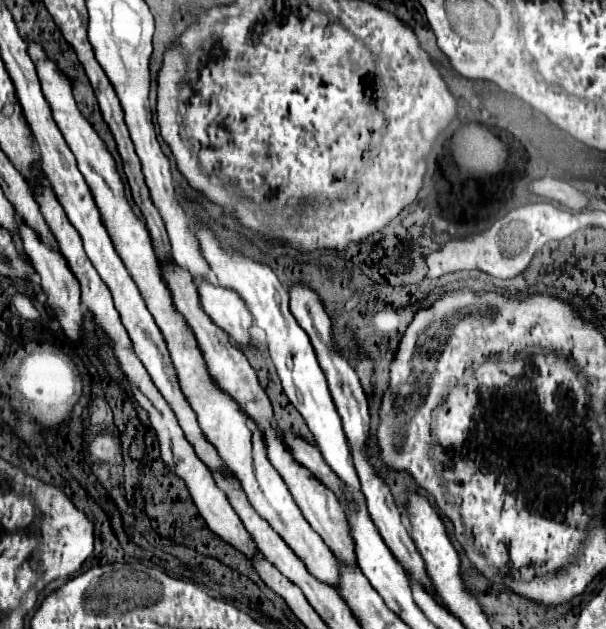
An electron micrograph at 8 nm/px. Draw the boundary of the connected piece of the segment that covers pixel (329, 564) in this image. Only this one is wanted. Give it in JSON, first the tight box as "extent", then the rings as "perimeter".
{"extent":[28,42,338,586],"perimeter":[[[30,42],[28,54],[36,66],[36,72],[38,72],[40,84],[42,84],[42,92],[52,108],[54,122],[62,130],[66,144],[70,146],[72,154],[78,160],[78,168],[94,196],[94,202],[100,210],[100,218],[112,238],[112,244],[114,244],[116,252],[120,254],[132,280],[136,282],[138,290],[142,292],[142,298],[166,340],[172,364],[178,374],[182,394],[186,396],[188,404],[196,412],[196,418],[200,422],[200,428],[204,430],[204,436],[208,438],[208,442],[212,442],[212,446],[216,446],[220,458],[224,458],[228,468],[242,482],[242,488],[248,494],[248,500],[256,508],[256,512],[302,558],[302,562],[312,572],[312,576],[320,578],[322,582],[332,582],[336,586],[338,584],[336,560],[334,560],[330,548],[324,544],[324,540],[312,530],[312,526],[308,526],[308,522],[304,522],[300,508],[296,506],[296,502],[292,502],[292,494],[288,494],[288,486],[284,486],[284,480],[280,478],[280,474],[276,474],[276,468],[268,462],[268,452],[264,450],[264,434],[260,434],[260,428],[256,426],[256,422],[252,422],[252,418],[248,418],[248,414],[244,414],[240,410],[238,402],[234,402],[232,396],[224,396],[224,390],[220,390],[220,386],[214,386],[208,366],[204,366],[204,354],[196,342],[196,336],[192,334],[192,328],[188,326],[184,316],[178,314],[178,310],[172,302],[172,294],[168,292],[168,284],[164,282],[164,276],[160,276],[160,264],[156,260],[148,228],[132,212],[132,206],[124,194],[124,184],[116,170],[116,162],[114,162],[112,154],[108,152],[106,144],[96,134],[92,124],[78,110],[78,106],[72,98],[70,80],[56,68],[56,64],[52,60],[46,58],[40,44]]]}

